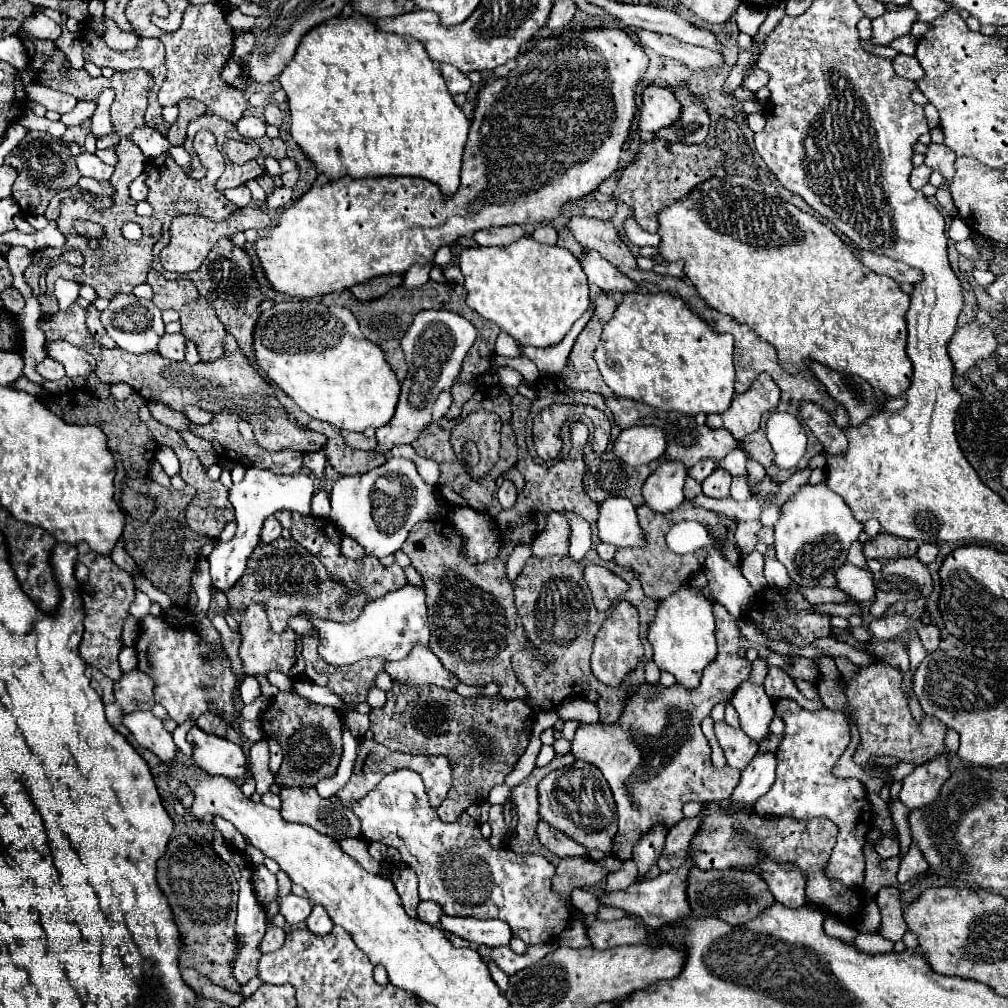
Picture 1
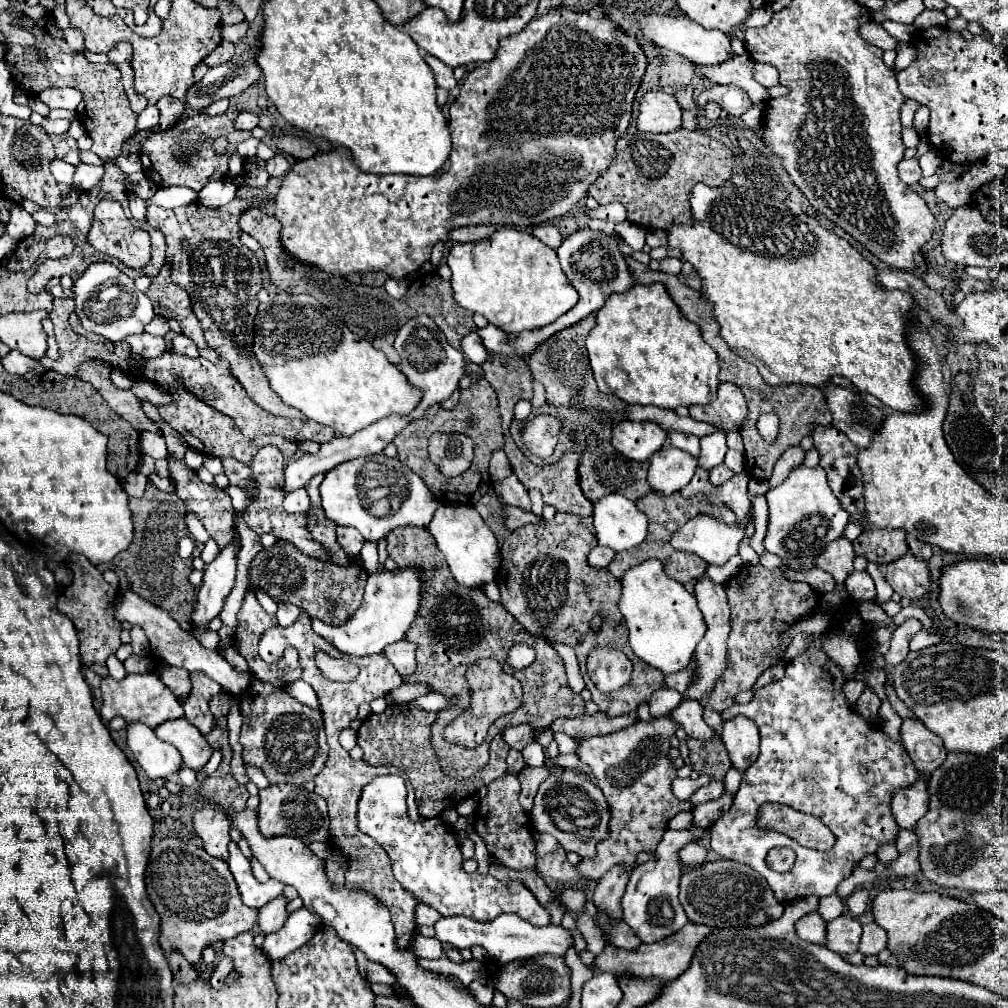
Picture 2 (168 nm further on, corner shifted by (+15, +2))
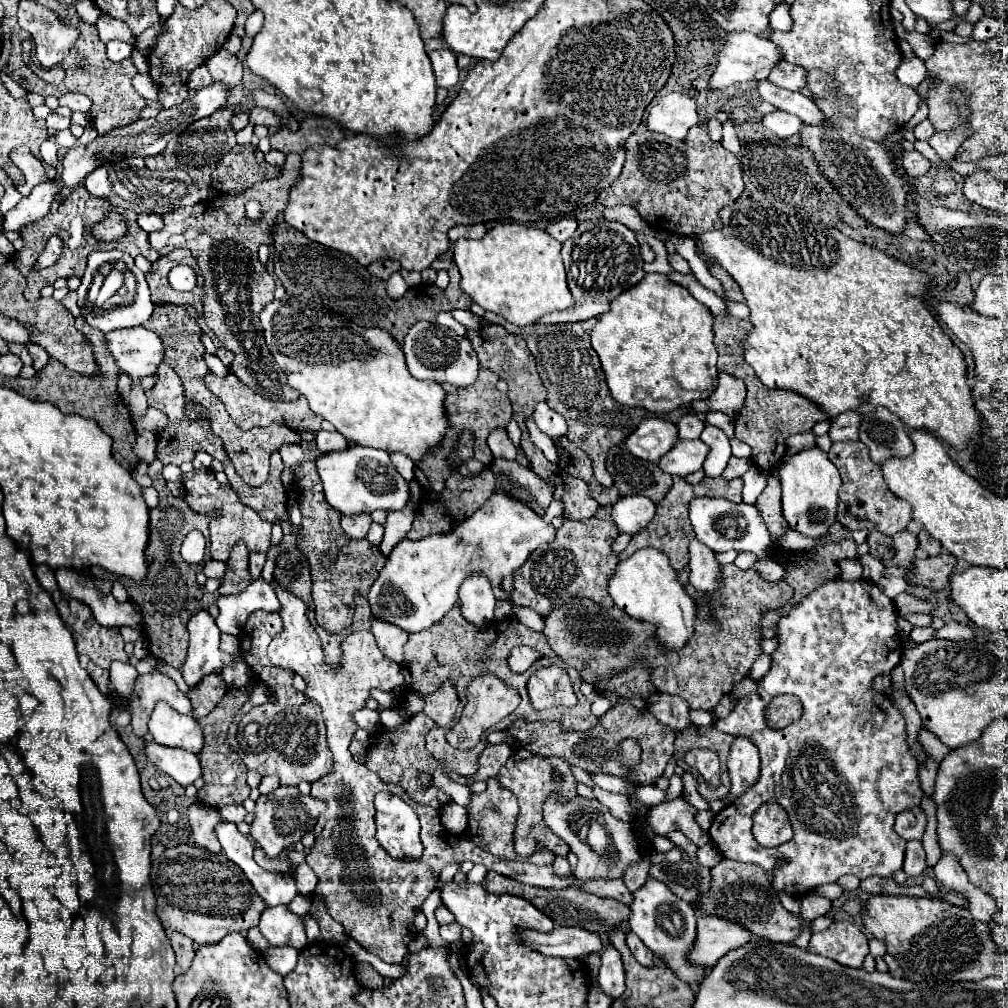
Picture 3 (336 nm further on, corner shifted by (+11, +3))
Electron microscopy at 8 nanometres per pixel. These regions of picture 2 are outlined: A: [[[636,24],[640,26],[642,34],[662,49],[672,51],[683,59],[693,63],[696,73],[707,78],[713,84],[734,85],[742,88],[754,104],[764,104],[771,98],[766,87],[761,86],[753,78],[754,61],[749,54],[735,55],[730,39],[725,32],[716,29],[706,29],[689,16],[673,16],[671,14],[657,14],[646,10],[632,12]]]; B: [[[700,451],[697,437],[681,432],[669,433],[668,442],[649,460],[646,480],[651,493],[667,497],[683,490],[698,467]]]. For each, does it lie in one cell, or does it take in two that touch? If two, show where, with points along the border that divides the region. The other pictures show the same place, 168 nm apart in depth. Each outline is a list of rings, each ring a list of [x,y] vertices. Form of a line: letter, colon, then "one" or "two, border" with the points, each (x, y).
A: two, border (735, 55), (714, 64), (693, 63)
B: two, border (668, 442), (682, 450), (696, 458)

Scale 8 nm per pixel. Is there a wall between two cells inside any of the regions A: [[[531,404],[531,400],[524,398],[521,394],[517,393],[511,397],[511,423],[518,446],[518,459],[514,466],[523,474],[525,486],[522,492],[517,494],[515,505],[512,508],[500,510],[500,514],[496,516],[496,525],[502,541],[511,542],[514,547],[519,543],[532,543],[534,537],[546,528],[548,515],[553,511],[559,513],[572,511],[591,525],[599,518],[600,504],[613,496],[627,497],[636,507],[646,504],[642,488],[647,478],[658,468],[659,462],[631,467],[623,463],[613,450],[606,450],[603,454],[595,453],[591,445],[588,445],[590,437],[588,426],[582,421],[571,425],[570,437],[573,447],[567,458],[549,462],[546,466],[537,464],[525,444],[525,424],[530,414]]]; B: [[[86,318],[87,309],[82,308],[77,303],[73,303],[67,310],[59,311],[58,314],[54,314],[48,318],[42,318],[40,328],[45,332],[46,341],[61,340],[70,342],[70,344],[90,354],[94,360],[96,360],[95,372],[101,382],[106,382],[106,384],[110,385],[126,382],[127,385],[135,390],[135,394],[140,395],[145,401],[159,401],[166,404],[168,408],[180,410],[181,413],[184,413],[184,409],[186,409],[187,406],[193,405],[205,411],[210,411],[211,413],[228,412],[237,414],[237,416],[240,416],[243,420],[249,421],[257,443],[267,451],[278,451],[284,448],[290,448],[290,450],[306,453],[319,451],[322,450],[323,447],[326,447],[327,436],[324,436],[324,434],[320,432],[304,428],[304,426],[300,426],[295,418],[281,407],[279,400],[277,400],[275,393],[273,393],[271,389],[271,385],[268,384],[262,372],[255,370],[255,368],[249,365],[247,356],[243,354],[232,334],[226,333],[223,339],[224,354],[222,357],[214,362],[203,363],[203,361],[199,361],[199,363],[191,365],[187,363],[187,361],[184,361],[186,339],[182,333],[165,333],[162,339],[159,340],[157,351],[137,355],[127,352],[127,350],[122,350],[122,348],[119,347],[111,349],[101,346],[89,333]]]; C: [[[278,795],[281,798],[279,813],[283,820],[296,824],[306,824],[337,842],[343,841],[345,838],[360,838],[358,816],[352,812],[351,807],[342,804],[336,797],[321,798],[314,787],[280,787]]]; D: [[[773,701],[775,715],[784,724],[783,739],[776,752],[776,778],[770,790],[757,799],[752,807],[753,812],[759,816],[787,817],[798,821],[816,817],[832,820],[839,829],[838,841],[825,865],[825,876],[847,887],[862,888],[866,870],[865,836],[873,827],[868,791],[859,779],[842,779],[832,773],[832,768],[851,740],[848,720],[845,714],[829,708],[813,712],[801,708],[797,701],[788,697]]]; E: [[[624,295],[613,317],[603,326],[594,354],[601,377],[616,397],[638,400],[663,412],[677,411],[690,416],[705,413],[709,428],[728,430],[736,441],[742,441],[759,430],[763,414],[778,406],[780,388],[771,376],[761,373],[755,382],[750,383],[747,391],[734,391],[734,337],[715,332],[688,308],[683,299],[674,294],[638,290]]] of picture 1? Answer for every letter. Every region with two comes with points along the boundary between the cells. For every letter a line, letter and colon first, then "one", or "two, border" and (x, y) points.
A: two, border (589, 445), (583, 450), (583, 459), (585, 461), (583, 488), (599, 505)
B: two, border (156, 352), (170, 360), (183, 361)
C: one
D: one
E: two, border (735, 392), (726, 409), (720, 413), (713, 412), (707, 415)

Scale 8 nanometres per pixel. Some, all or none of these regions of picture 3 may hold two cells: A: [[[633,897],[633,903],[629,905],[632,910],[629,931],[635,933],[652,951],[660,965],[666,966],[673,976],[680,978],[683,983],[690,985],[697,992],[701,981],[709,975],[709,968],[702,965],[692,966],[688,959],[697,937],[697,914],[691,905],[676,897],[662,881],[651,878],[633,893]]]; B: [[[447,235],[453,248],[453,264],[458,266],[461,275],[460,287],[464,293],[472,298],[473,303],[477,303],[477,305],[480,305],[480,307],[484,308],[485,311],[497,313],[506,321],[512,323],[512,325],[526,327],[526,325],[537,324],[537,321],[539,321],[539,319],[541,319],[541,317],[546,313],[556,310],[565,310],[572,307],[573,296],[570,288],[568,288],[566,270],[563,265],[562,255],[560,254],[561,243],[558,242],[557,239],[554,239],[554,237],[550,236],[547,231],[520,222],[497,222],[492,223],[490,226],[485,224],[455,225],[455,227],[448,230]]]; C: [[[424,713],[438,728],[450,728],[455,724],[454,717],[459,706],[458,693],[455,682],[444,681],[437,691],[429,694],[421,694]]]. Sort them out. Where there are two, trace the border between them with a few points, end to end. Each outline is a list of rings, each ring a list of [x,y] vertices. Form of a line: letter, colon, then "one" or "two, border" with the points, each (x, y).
A: one
B: two, border (488, 226), (485, 233), (479, 238), (461, 237), (450, 243)
C: one

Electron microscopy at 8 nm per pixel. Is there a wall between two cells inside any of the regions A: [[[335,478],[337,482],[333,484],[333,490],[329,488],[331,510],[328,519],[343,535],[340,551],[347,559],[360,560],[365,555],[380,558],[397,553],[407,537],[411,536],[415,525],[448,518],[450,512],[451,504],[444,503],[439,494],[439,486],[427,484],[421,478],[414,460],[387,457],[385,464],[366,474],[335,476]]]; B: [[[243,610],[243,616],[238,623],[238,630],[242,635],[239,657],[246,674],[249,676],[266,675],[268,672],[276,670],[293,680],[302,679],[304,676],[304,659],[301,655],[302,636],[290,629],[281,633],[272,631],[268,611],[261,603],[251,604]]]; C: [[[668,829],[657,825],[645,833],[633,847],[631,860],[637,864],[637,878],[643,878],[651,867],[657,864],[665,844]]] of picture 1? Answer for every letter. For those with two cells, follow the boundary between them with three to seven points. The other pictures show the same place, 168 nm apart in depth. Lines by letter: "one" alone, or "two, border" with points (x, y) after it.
A: two, border (343, 535), (348, 535), (355, 539), (362, 546), (366, 554)
B: one
C: one

